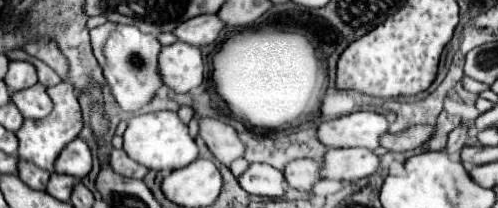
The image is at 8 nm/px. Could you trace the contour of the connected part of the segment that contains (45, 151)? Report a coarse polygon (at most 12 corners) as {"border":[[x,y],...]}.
{"border":[[72,85],[48,87],[54,111],[26,119],[18,157],[54,173],[78,137],[82,113]]}

